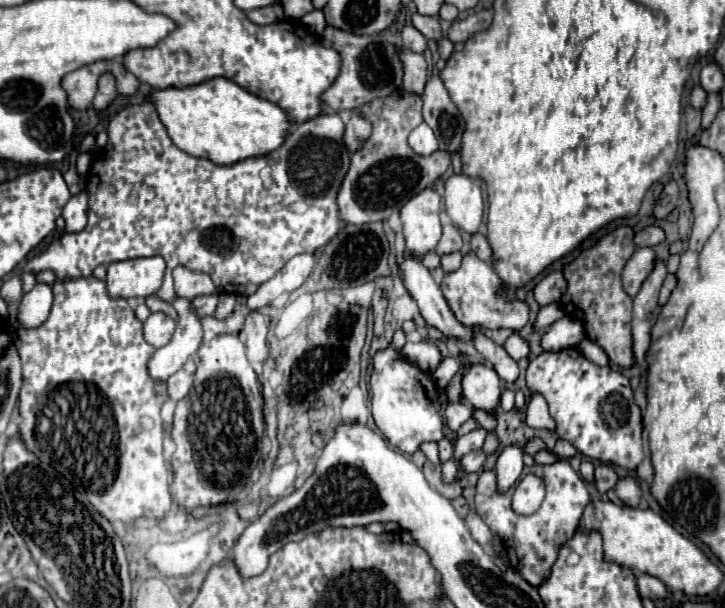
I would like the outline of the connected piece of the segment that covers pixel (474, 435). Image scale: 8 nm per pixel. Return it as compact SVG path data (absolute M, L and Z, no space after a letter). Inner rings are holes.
M478 427L478 429L474 429L474 431L466 433L466 435L462 435L462 437L458 439L458 443L456 443L454 459L458 461L458 459L460 459L464 453L468 453L468 451L474 451L474 449L482 449L482 445L484 445L484 439L486 439L486 433L488 433L488 431L484 431L482 427Z

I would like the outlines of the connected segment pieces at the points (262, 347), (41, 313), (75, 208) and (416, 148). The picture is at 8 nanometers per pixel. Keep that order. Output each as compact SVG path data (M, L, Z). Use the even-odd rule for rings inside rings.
M260 311L248 313L242 329L242 339L248 349L250 361L264 361L268 357L268 345L266 345L268 325L270 325L270 319Z
M36 283L30 293L26 293L18 305L18 325L24 329L40 327L52 309L52 289L44 283Z
M80 191L78 195L70 197L68 205L64 207L62 217L66 221L66 231L68 233L82 231L86 227L86 221L88 221L88 193Z
M416 127L416 129L410 133L408 145L412 147L414 153L418 153L418 155L422 155L422 157L428 157L428 155L432 155L434 151L438 151L438 141L436 141L436 135L432 133L430 127Z

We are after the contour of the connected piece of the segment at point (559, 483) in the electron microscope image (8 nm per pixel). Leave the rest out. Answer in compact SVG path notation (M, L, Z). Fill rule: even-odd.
M556 459L550 465L526 465L524 469L530 469L534 475L542 477L546 483L546 499L538 513L532 515L518 515L512 509L512 491L506 495L500 495L496 491L496 473L494 471L484 471L478 479L476 485L476 511L484 519L484 523L504 541L508 561L516 563L516 571L528 579L532 585L540 585L548 579L550 565L556 561L556 549L574 535L576 527L580 525L580 517L590 503L588 489L580 475L570 467L566 459ZM524 567L530 567L526 573ZM528 575L528 577L526 577Z

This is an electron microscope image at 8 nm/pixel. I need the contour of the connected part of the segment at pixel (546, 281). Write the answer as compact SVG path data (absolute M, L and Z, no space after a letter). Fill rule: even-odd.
M552 271L550 275L546 275L536 287L534 287L534 297L538 301L540 307L544 305L550 305L554 301L558 301L562 295L564 295L564 289L566 289L566 279L560 271Z

